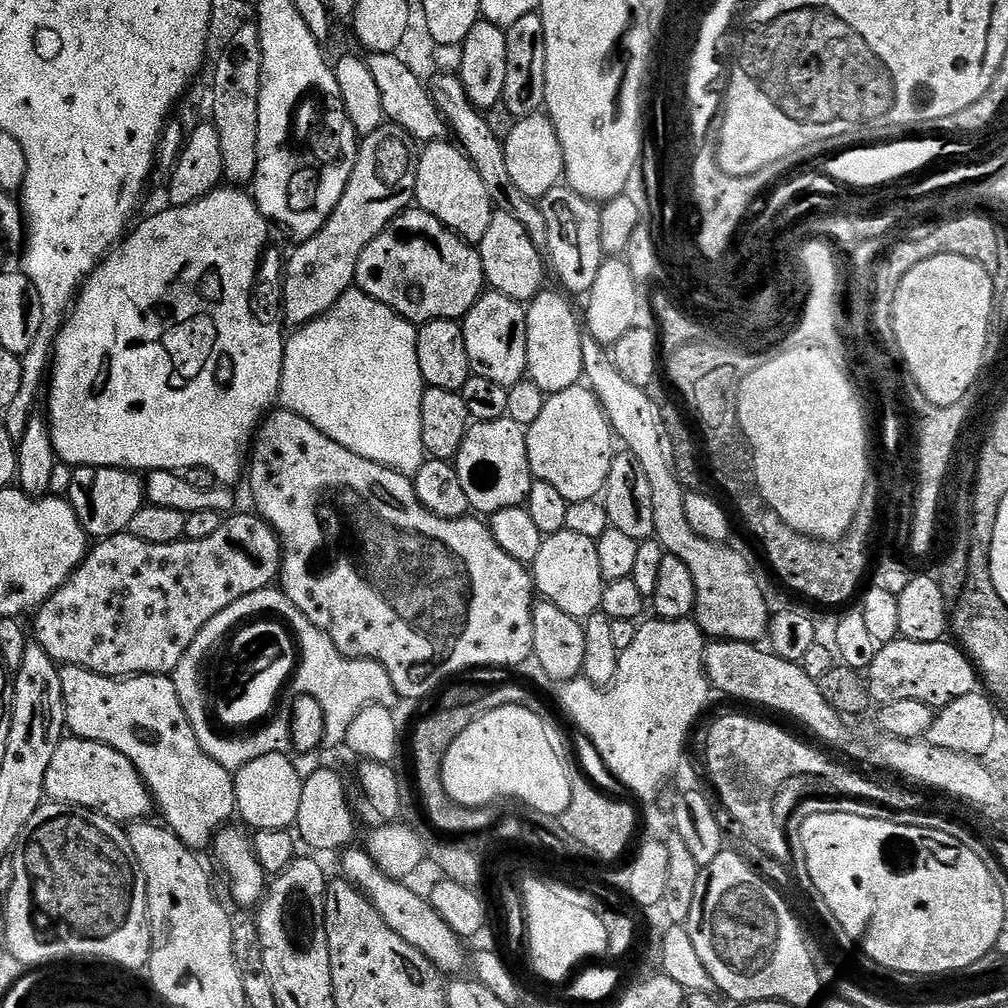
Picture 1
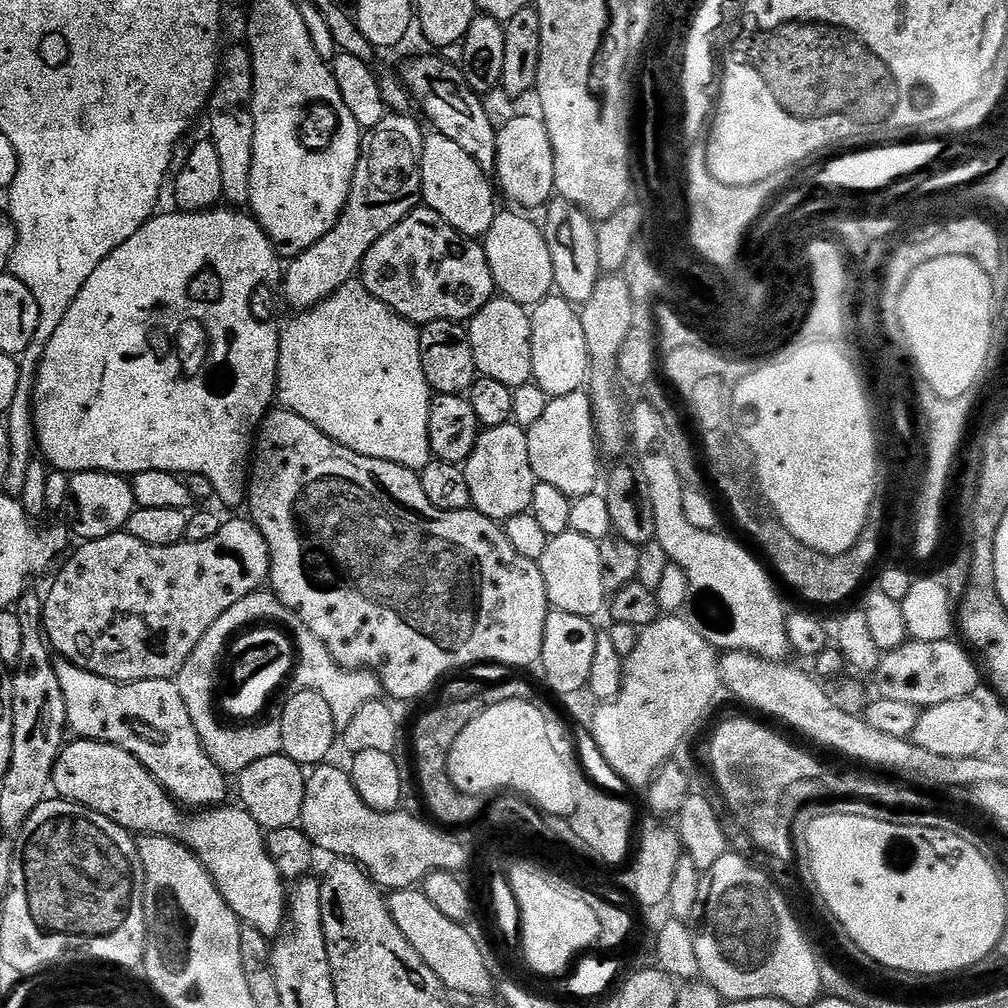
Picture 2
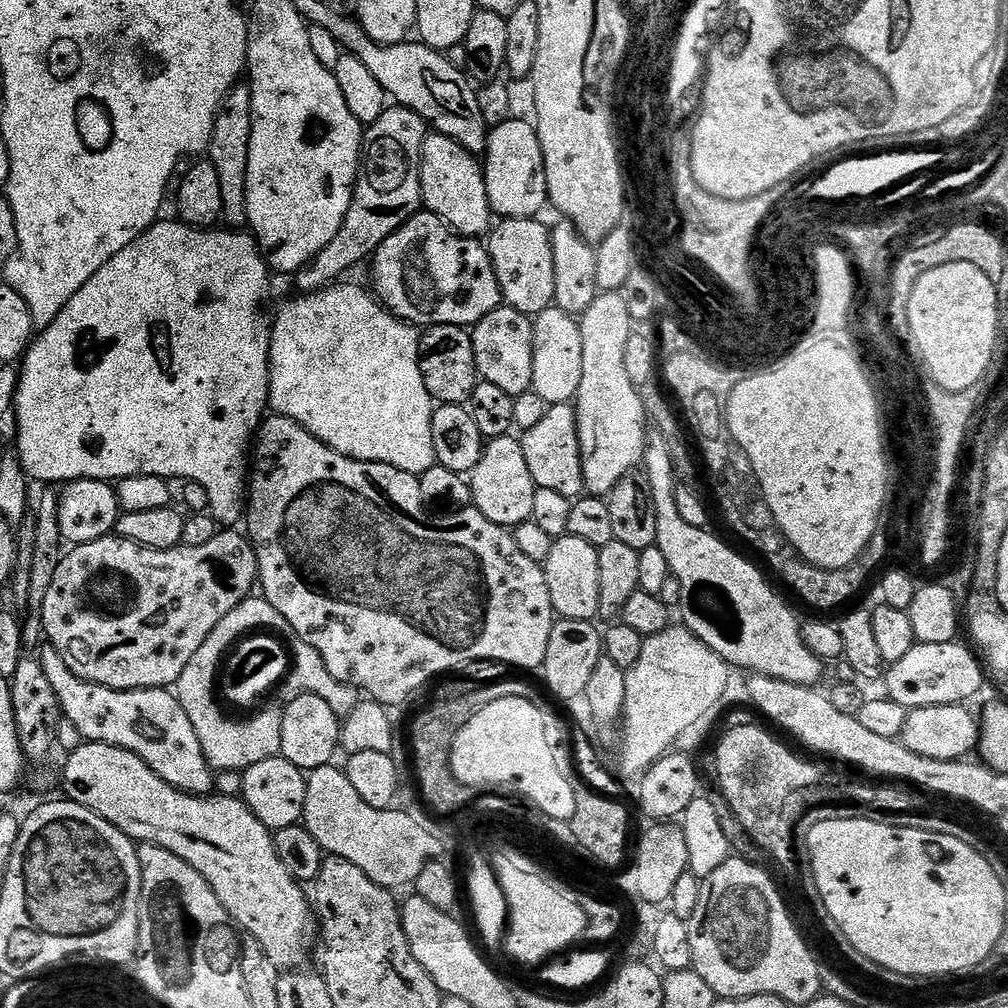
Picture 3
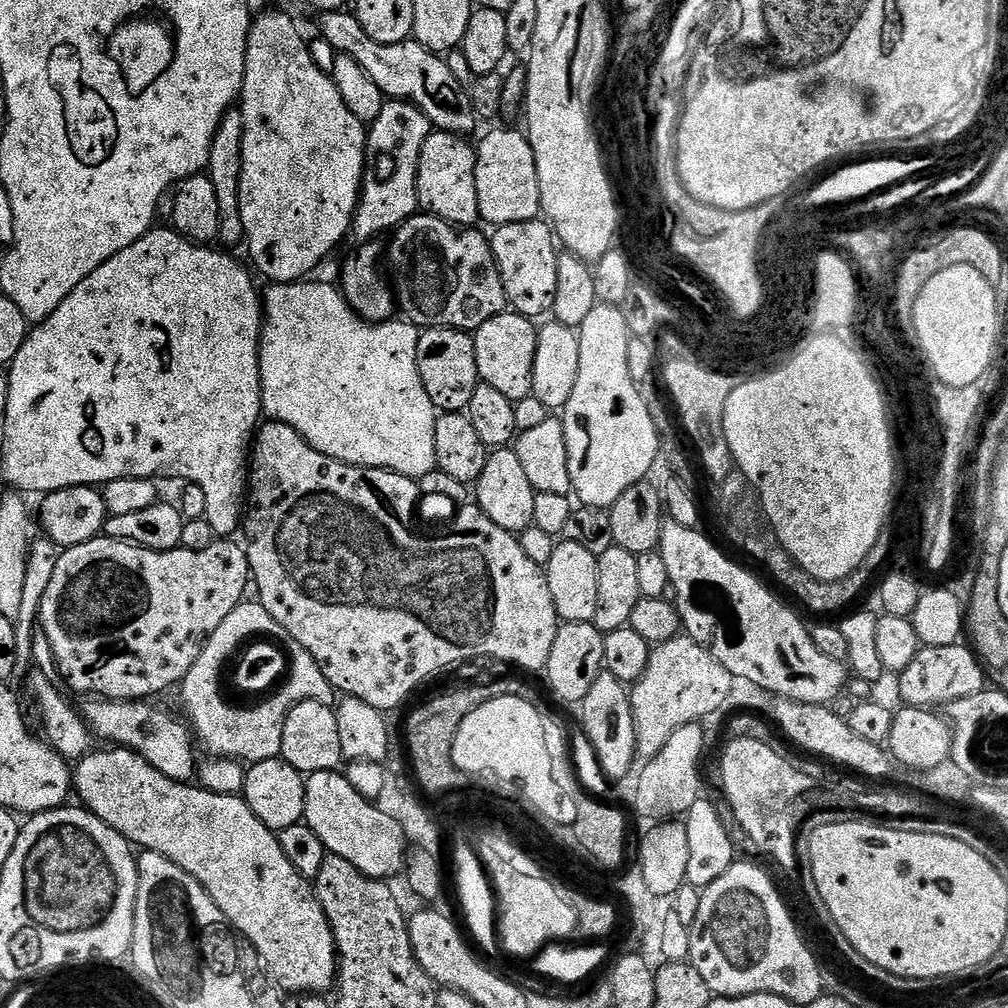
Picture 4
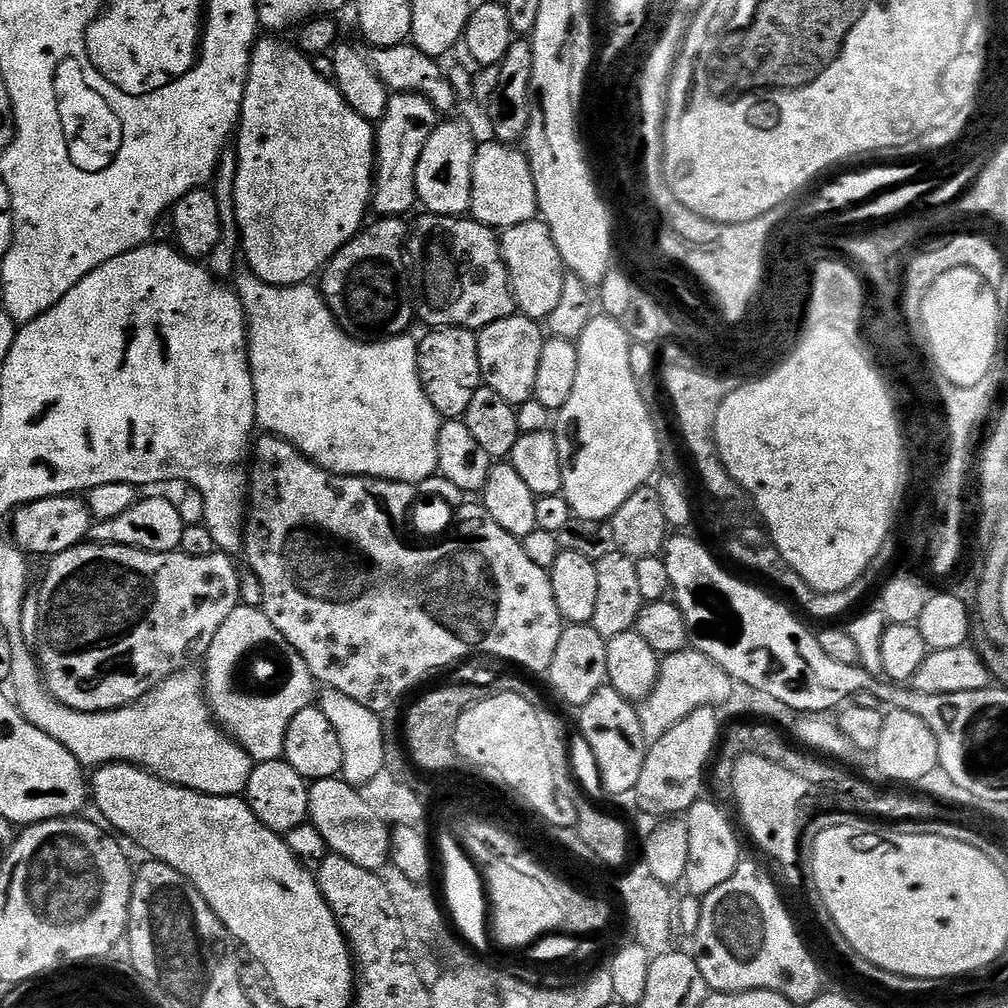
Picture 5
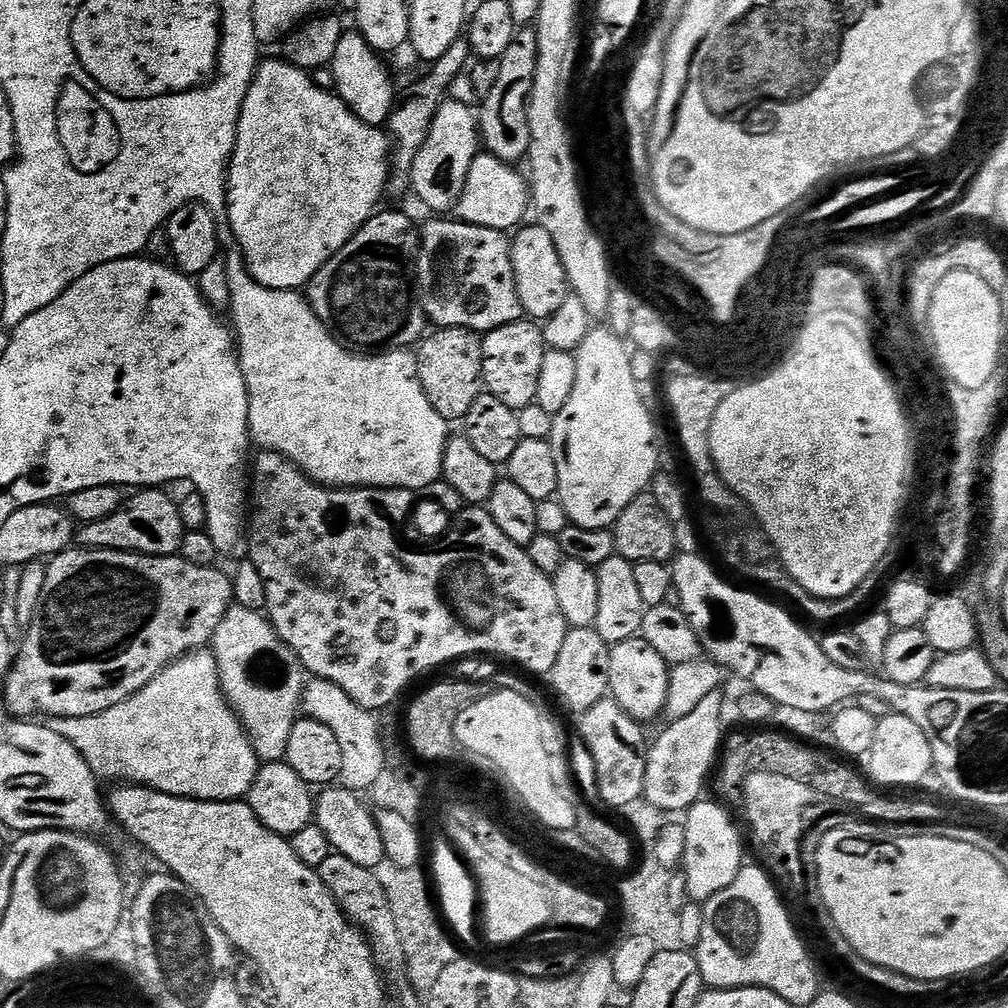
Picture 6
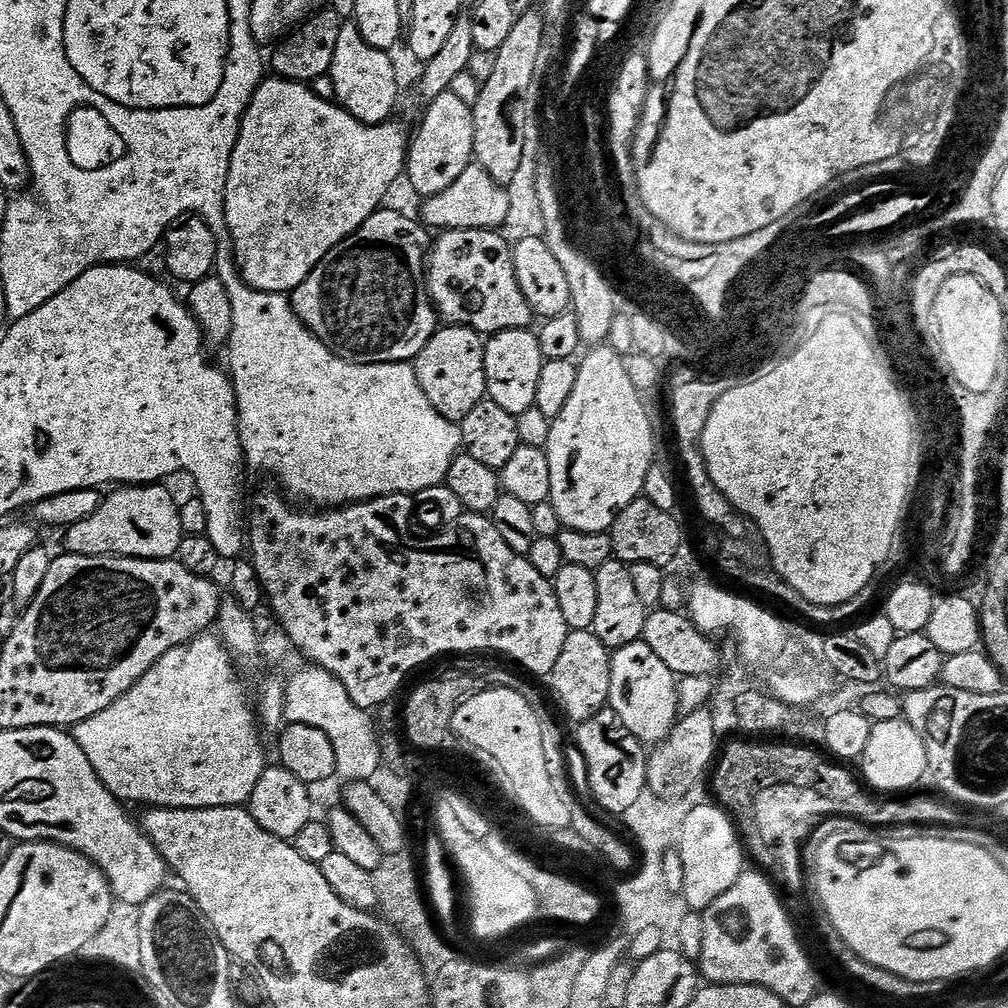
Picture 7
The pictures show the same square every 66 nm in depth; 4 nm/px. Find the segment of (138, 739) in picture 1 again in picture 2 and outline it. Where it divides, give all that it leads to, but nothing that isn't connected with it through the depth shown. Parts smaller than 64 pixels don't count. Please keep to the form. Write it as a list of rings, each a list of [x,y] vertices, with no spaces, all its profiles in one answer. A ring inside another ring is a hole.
[[[61,655],[53,659],[53,666],[65,698],[67,727],[76,731],[75,735],[79,739],[113,744],[134,754],[134,758],[138,758],[138,762],[142,762],[142,766],[146,766],[146,770],[150,770],[155,780],[168,791],[168,795],[185,809],[207,810],[227,801],[224,799],[228,796],[229,777],[206,754],[198,738],[198,730],[194,730],[194,722],[190,722],[190,710],[186,710],[186,702],[182,702],[182,694],[178,694],[175,679],[139,680],[120,684],[117,680],[90,674],[90,670],[74,666],[74,662]]]

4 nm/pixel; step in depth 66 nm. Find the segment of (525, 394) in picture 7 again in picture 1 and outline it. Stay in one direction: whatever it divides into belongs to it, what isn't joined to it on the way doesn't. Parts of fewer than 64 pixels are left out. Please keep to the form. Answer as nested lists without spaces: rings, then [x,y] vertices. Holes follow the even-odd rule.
[[[485,291],[477,298],[473,308],[463,316],[462,327],[466,338],[466,354],[471,375],[490,378],[490,382],[498,382],[498,386],[513,388],[518,381],[528,374],[528,359],[526,358],[526,318],[525,305],[514,298],[506,298],[506,294]]]

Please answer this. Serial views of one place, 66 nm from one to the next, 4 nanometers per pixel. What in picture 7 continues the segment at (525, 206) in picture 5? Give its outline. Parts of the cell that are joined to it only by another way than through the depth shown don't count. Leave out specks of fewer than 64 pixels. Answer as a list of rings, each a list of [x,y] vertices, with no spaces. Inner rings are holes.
[[[475,162],[468,164],[466,170],[462,170],[458,182],[454,182],[450,190],[442,190],[442,194],[427,197],[423,204],[422,223],[429,230],[460,231],[475,228],[500,230],[510,210],[507,187],[490,178],[490,174],[486,174],[483,166]]]

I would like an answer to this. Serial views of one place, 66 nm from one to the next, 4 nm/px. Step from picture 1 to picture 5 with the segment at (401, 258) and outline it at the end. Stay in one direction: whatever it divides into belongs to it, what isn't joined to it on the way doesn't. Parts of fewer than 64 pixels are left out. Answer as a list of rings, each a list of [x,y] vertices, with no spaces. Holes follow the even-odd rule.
[[[432,213],[420,216],[409,231],[406,245],[406,256],[410,268],[412,264],[412,276],[416,280],[416,294],[410,300],[415,317],[430,328],[459,327],[479,330],[491,322],[515,315],[508,271],[504,259],[501,258],[497,233],[466,216],[435,216]]]

